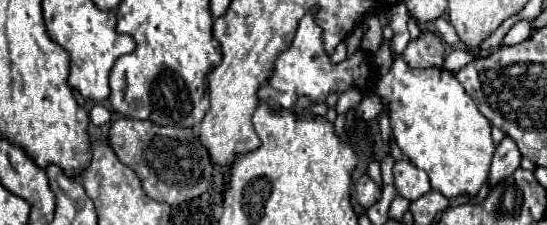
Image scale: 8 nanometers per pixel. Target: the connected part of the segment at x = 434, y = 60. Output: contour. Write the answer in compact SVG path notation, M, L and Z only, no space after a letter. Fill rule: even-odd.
M423 32L419 40L411 40L403 50L403 58L413 68L431 68L443 66L443 44L431 32Z

